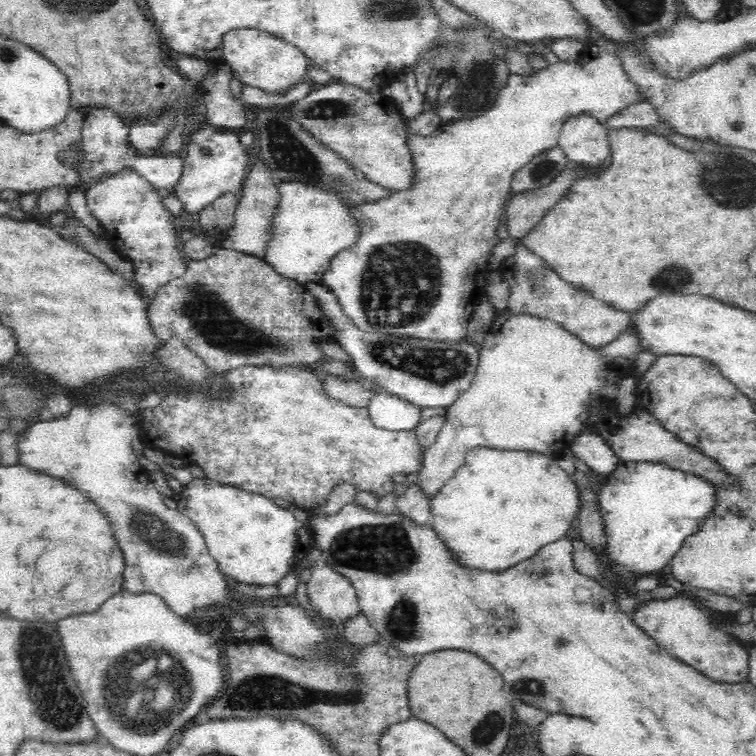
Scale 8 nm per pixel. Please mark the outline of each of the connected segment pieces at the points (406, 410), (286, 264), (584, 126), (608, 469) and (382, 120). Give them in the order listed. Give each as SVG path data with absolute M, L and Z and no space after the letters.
M388 392L376 393L367 406L378 428L391 431L412 430L420 422L422 408Z
M285 181L277 186L281 200L273 216L271 239L267 242L264 260L284 278L298 281L300 284L321 283L334 256L351 247L360 236L358 220L351 215L351 208L342 204L340 195L322 187L306 186L298 181Z
M593 116L570 117L560 128L557 145L562 148L571 165L596 169L609 155L608 131Z
M589 427L580 432L569 448L574 458L582 460L596 474L609 475L620 463L606 441Z
M335 81L324 86L317 86L306 98L291 102L284 106L284 109L314 138L337 152L353 168L360 170L367 180L379 184L382 188L388 188L392 193L404 192L412 188L416 169L414 169L412 155L407 145L409 134L407 122L390 98L382 96L381 93L366 92L357 86Z

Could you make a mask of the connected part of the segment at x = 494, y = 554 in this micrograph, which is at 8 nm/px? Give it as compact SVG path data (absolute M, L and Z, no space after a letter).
M478 447L466 454L464 466L447 480L431 500L431 527L451 550L455 561L466 568L502 572L532 558L545 544L572 533L581 509L581 497L572 476L551 455L526 450Z

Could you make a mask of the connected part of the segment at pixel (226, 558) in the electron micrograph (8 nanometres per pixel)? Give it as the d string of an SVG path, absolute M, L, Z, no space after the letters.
M207 476L191 480L182 493L176 496L177 509L193 520L205 538L212 558L218 563L220 572L234 583L256 584L267 588L280 582L301 559L307 558L314 547L313 530L307 523L294 516L284 503L270 499L243 488L222 484Z

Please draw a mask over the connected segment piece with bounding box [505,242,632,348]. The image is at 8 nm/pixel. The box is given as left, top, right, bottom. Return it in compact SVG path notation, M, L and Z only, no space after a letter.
M522 242L515 246L513 265L505 271L511 280L506 313L532 315L556 321L591 348L602 348L610 344L631 324L631 313L596 300L590 293L564 280L542 257L527 249Z

